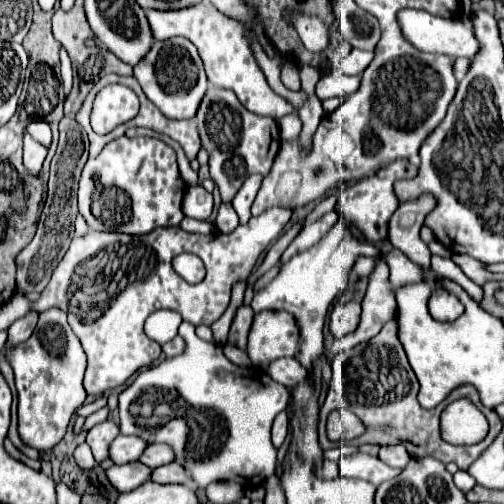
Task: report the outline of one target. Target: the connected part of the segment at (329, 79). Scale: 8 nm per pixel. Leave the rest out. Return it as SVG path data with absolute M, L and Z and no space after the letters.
M334 70L316 84L316 96L320 100L332 97L348 97L360 86L360 76L346 76L340 70Z

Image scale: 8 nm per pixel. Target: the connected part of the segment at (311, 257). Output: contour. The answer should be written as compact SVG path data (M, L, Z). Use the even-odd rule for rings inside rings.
M338 220L338 224L310 250L300 252L294 256L284 268L278 272L278 276L262 290L254 294L252 300L252 310L262 312L262 310L286 310L294 314L300 334L302 334L302 344L300 352L296 358L310 370L314 360L322 354L322 328L324 328L324 318L328 314L328 308L332 306L334 298L340 294L342 286L346 286L348 276L352 272L356 256L376 256L380 254L380 248L372 244L366 244L362 240L356 240L352 234L352 228L348 226L346 220Z

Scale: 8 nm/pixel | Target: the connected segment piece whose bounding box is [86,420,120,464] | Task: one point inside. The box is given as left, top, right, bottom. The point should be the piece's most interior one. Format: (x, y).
(99, 437)

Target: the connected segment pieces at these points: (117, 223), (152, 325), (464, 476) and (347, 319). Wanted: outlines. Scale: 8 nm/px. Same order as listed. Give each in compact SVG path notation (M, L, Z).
M122 136L122 138L116 138L112 142L108 142L104 146L104 150L96 156L96 158L90 158L82 170L82 178L80 178L80 188L78 188L78 212L84 216L84 220L88 222L88 226L92 230L100 230L100 232L124 232L124 234L150 234L154 228L168 228L168 226L180 226L182 218L184 218L184 212L182 212L182 200L184 200L184 194L186 194L186 182L182 180L180 172L178 172L178 162L176 162L176 152L164 144L162 140L156 140L156 138L148 138L148 136L142 136L142 138L128 138L128 136Z
M156 310L144 326L144 332L148 338L152 338L158 344L170 342L178 334L178 326L182 322L182 316L174 310Z
M458 470L458 472L454 474L454 484L456 484L462 492L470 492L470 490L476 486L476 480L474 480L468 472Z
M338 302L330 316L330 330L336 338L342 338L356 330L360 322L360 304L356 302Z

